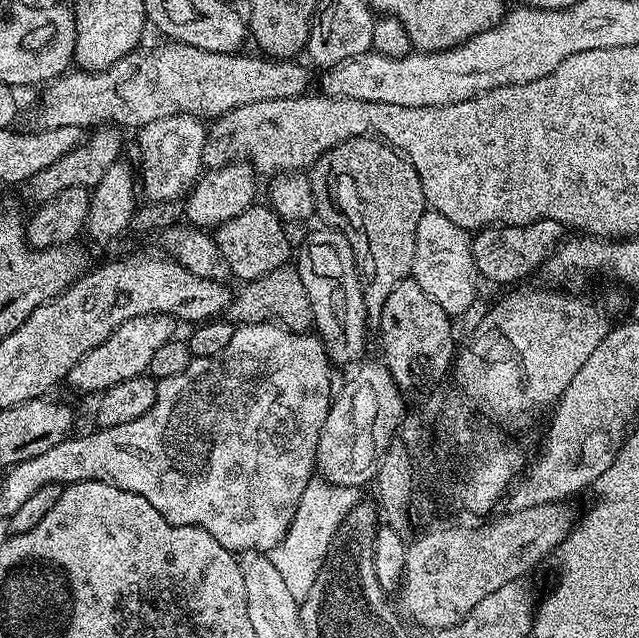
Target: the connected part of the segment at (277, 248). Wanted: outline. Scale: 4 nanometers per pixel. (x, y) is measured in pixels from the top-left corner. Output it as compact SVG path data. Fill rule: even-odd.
M253 204L248 210L240 214L234 214L232 218L221 221L214 230L214 237L218 246L218 252L226 260L229 271L233 275L240 277L241 283L252 282L258 276L264 276L266 272L272 272L274 268L289 265L290 258L288 253L291 252L292 246L288 243L288 234L285 223L272 211L272 207L267 204Z

